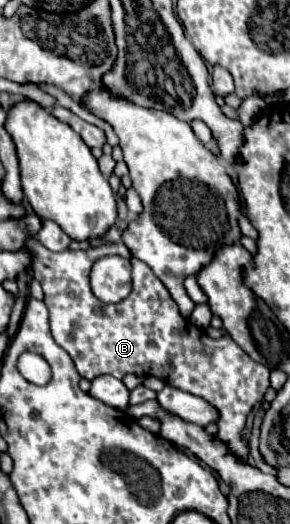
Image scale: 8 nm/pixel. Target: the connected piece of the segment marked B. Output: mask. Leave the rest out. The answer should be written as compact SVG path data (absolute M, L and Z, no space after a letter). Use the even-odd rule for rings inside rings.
M29 238L25 248L33 250L33 278L41 282L45 292L53 338L69 352L83 378L93 380L107 372L115 378L123 378L125 374L155 376L169 386L207 400L219 412L213 438L225 442L233 456L247 462L249 446L243 440L243 430L253 406L263 400L263 394L269 388L267 366L251 360L229 334L213 340L203 328L183 318L163 282L145 262L133 258L123 242L101 244L77 252L51 252L35 238ZM111 254L127 256L133 264L133 292L117 304L97 300L89 286L93 262Z

